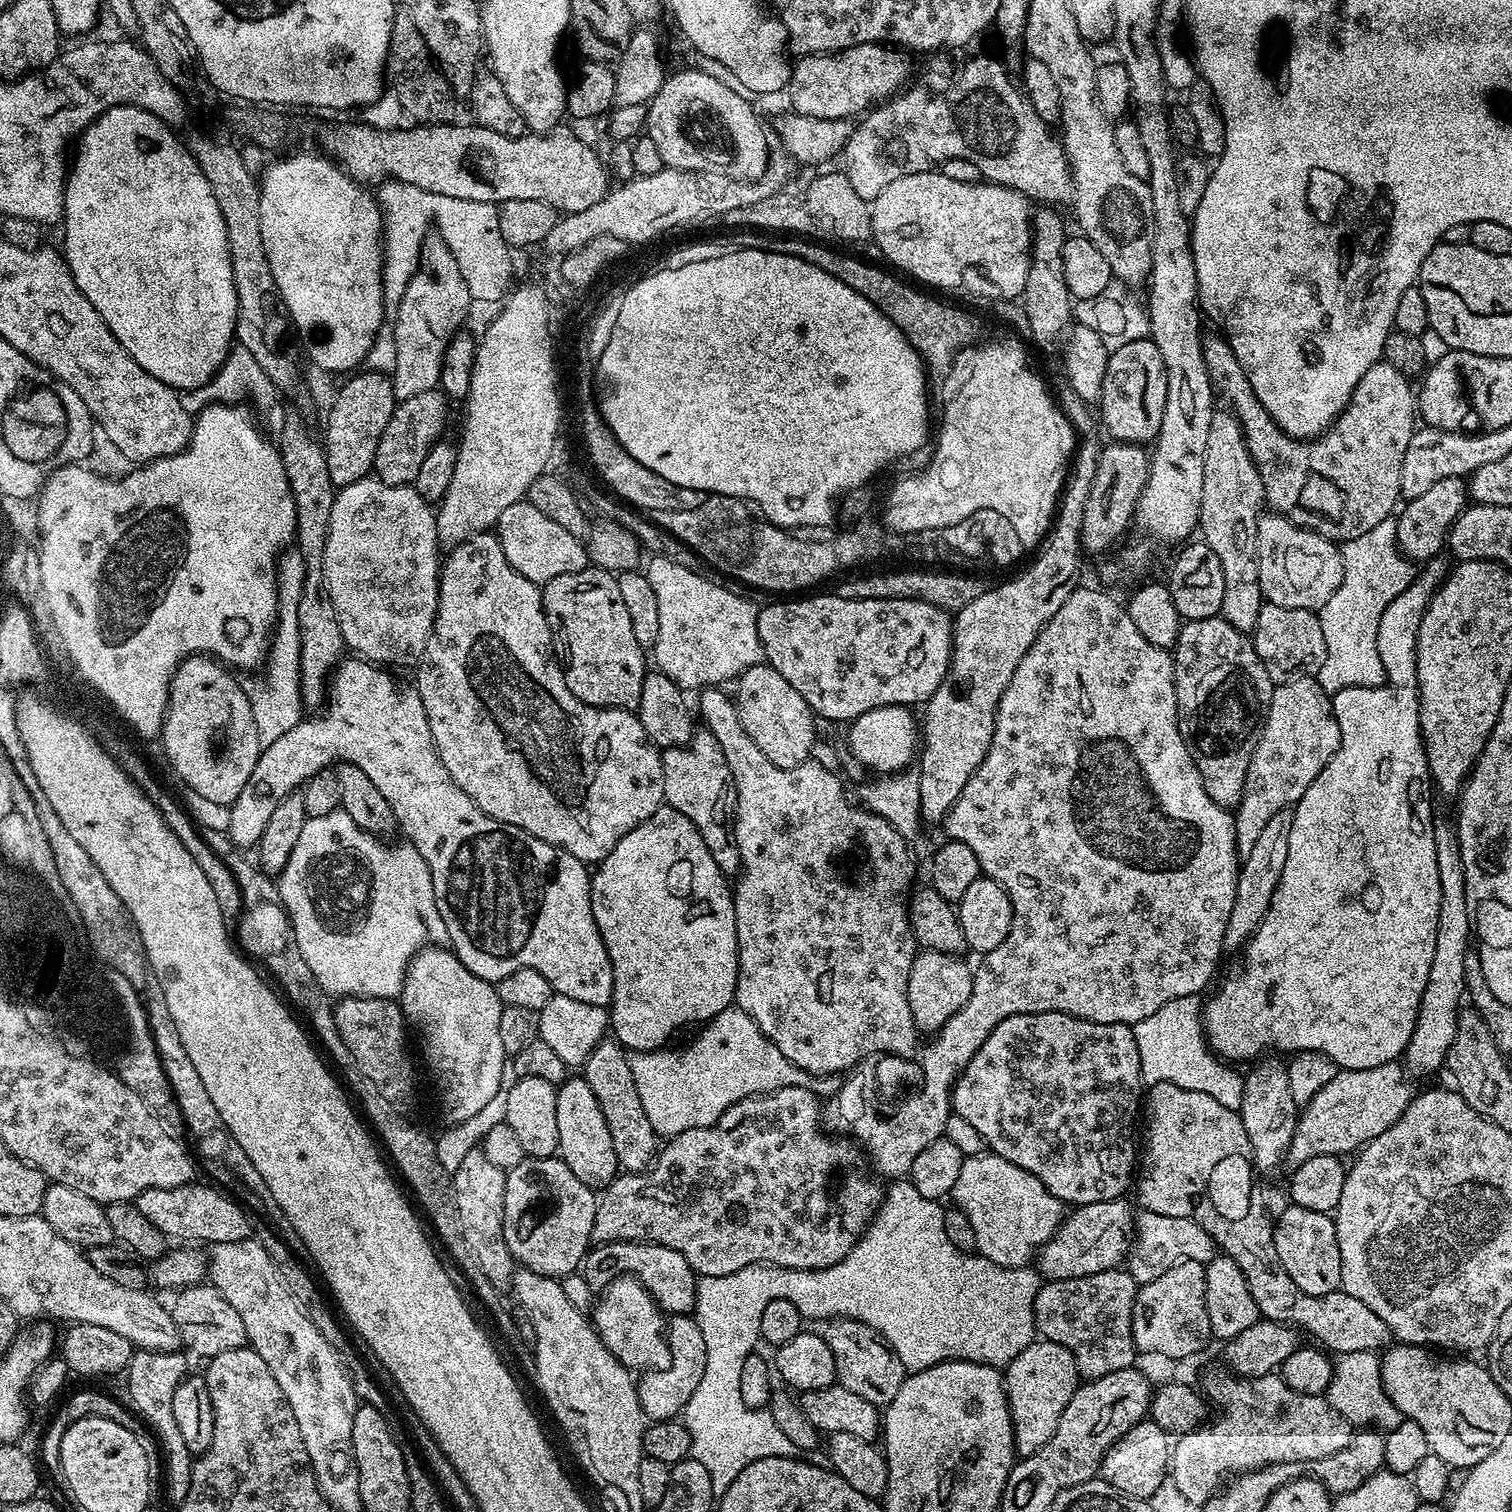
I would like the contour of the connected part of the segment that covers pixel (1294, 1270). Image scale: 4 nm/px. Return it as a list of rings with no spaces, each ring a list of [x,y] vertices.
[[[1289,1203],[1287,1207],[1280,1217],[1275,1217],[1272,1229],[1274,1246],[1286,1274],[1294,1278],[1298,1290],[1311,1296],[1337,1291],[1341,1287],[1342,1254],[1338,1250],[1335,1219],[1327,1212],[1306,1210],[1294,1203]]]

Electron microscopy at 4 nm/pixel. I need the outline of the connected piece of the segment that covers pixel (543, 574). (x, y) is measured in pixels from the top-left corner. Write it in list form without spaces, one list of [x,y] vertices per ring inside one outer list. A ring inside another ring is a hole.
[[[527,502],[506,506],[495,522],[494,534],[500,539],[506,562],[510,562],[522,578],[538,586],[550,582],[550,578],[558,578],[558,574],[577,572],[590,564],[588,550],[581,537],[570,534],[570,530],[562,530],[554,518],[546,518],[542,510]]]

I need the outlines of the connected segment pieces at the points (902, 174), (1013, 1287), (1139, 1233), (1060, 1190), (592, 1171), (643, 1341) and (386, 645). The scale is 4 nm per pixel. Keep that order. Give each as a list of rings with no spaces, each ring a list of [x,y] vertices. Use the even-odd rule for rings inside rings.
[[[976,56],[965,62],[964,69],[955,73],[961,82],[955,95],[955,101],[958,101],[956,107],[930,101],[923,92],[915,92],[911,87],[873,107],[867,113],[869,116],[851,129],[842,151],[842,171],[854,188],[854,194],[871,202],[879,192],[886,190],[886,186],[890,186],[890,182],[898,182],[898,178],[906,178],[906,174],[931,172],[934,166],[948,160],[965,160],[980,171],[985,181],[999,184],[1002,188],[1011,188],[1013,192],[1025,191],[1033,201],[1042,200],[1038,202],[1048,206],[1059,205],[1059,200],[1067,201],[1072,174],[1064,158],[1064,145],[1053,133],[1052,136],[1048,133],[1049,125],[1029,104],[1027,95],[1004,77],[1005,69],[1001,61],[996,60],[988,56]],[[968,108],[972,108],[972,112],[980,112],[980,120],[972,120],[972,116],[968,116]],[[972,124],[980,124],[980,140],[972,136]]]
[[[897,1179],[893,1184],[896,1185],[889,1192],[887,1189],[883,1193],[880,1206],[876,1209],[876,1215],[869,1220],[868,1227],[864,1229],[855,1246],[837,1264],[832,1264],[828,1268],[777,1268],[775,1264],[751,1264],[734,1274],[702,1276],[697,1279],[694,1318],[702,1330],[703,1340],[708,1340],[706,1370],[702,1370],[702,1382],[698,1382],[698,1390],[692,1395],[690,1402],[683,1410],[682,1423],[692,1439],[691,1455],[698,1462],[702,1462],[702,1466],[706,1466],[706,1471],[709,1472],[710,1478],[714,1482],[714,1490],[717,1494],[723,1494],[730,1486],[730,1482],[734,1482],[734,1478],[738,1478],[738,1474],[742,1474],[742,1470],[746,1470],[746,1466],[750,1466],[750,1462],[758,1462],[758,1458],[770,1458],[771,1456],[796,1456],[798,1452],[794,1443],[790,1442],[790,1438],[786,1438],[786,1435],[782,1434],[782,1430],[775,1425],[774,1418],[771,1417],[768,1410],[748,1408],[742,1402],[742,1390],[736,1392],[736,1352],[747,1352],[749,1356],[753,1355],[755,1344],[761,1343],[762,1310],[766,1310],[766,1305],[769,1302],[774,1302],[774,1298],[786,1298],[790,1302],[794,1302],[794,1306],[798,1306],[800,1315],[805,1321],[820,1320],[819,1322],[824,1322],[829,1318],[840,1317],[866,1322],[866,1326],[870,1326],[874,1330],[878,1330],[878,1334],[882,1334],[882,1338],[891,1346],[894,1354],[898,1354],[904,1371],[908,1374],[921,1372],[930,1366],[938,1366],[947,1360],[973,1360],[979,1364],[1006,1366],[1022,1350],[1026,1350],[1026,1346],[1030,1346],[1037,1339],[1038,1333],[1032,1307],[1034,1306],[1034,1298],[1040,1292],[1041,1277],[1031,1267],[1003,1268],[990,1262],[985,1256],[958,1250],[958,1246],[950,1243],[950,1237],[946,1234],[945,1209],[935,1200],[922,1198],[922,1194],[918,1194],[918,1190],[914,1190],[914,1186],[907,1179]]]
[[[1140,1210],[1134,1216],[1134,1239],[1130,1244],[1130,1251],[1126,1256],[1126,1271],[1132,1275],[1137,1285],[1154,1282],[1154,1278],[1162,1278],[1166,1270],[1183,1260],[1193,1260],[1199,1264],[1207,1264],[1218,1254],[1216,1243],[1189,1216],[1170,1218],[1162,1214],[1154,1214],[1147,1210]]]
[[[1065,1012],[1014,1014],[1010,1018],[998,1022],[998,1026],[994,1026],[990,1038],[986,1038],[986,1042],[982,1042],[980,1051],[974,1054],[974,1058],[970,1058],[970,1062],[964,1068],[964,1073],[956,1079],[956,1085],[952,1087],[952,1111],[955,1115],[966,1118],[966,1122],[970,1122],[970,1126],[974,1126],[974,1130],[978,1130],[978,1134],[982,1134],[985,1145],[987,1145],[995,1155],[1006,1158],[1010,1162],[1014,1162],[1014,1166],[1022,1166],[1022,1170],[1034,1174],[1042,1182],[1042,1186],[1046,1186],[1046,1190],[1050,1194],[1054,1194],[1065,1205],[1079,1206],[1082,1204],[1093,1204],[1094,1202],[1106,1202],[1107,1200],[1119,1200],[1125,1195],[1124,1191],[1127,1190],[1128,1183],[1130,1183],[1131,1180],[1133,1183],[1134,1173],[1138,1168],[1138,1128],[1136,1132],[1136,1115],[1138,1115],[1139,1112],[1141,1115],[1142,1112],[1142,1081],[1140,1077],[1138,1042],[1135,1041],[1133,1029],[1126,1024],[1099,1024],[1098,1022],[1090,1022],[1089,1020],[1083,1020],[1082,1018],[1071,1016]]]
[[[569,1078],[556,1090],[558,1098],[558,1149],[559,1159],[570,1166],[574,1178],[593,1190],[603,1190],[618,1175],[618,1158],[614,1154],[614,1142],[610,1142],[610,1130],[602,1110],[598,1110],[598,1098],[583,1078]]]
[[[625,1274],[613,1280],[595,1301],[590,1319],[602,1342],[629,1370],[655,1370],[668,1364],[665,1313],[635,1278]]]
[[[365,478],[354,482],[350,486],[339,489],[334,498],[334,506],[330,510],[330,530],[326,538],[326,550],[324,551],[324,584],[330,594],[330,602],[334,602],[334,610],[338,622],[342,626],[342,638],[353,653],[359,654],[369,662],[375,662],[380,666],[392,666],[407,656],[419,658],[424,654],[424,648],[432,633],[432,627],[436,621],[436,607],[440,601],[440,570],[442,567],[442,545],[436,533],[436,514],[433,505],[423,500],[416,493],[415,487],[407,484],[384,484],[375,478]]]

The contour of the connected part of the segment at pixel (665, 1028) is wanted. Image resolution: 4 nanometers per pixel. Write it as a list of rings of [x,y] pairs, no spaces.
[[[662,806],[646,822],[642,822],[630,834],[623,836],[610,850],[610,854],[605,860],[599,861],[600,868],[591,873],[592,889],[590,898],[592,899],[592,909],[594,910],[594,922],[602,934],[602,942],[608,951],[610,966],[614,974],[614,990],[612,991],[612,1003],[610,1005],[610,1028],[615,1039],[623,1044],[625,1049],[632,1052],[651,1052],[663,1045],[664,1040],[675,1028],[680,1028],[683,1024],[696,1024],[707,1022],[713,1016],[729,1007],[736,999],[736,979],[738,978],[738,938],[736,937],[736,915],[734,914],[734,902],[732,901],[734,892],[730,887],[729,877],[714,862],[710,850],[706,850],[706,842],[702,842],[702,834],[682,814],[673,808]]]

